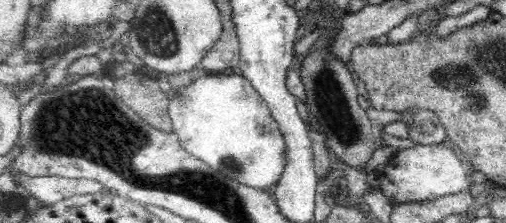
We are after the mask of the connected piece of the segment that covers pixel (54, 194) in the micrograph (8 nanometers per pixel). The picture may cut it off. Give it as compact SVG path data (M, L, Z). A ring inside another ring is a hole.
M22 176L19 183L37 199L38 207L51 206L74 195L84 195L104 191L102 184L91 179L70 179L62 176L30 177Z

